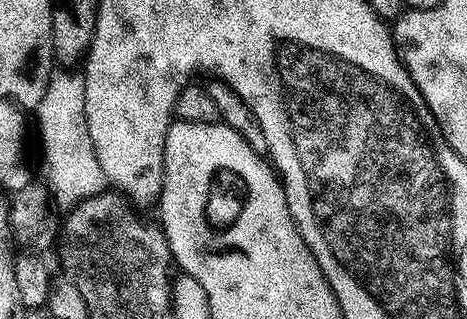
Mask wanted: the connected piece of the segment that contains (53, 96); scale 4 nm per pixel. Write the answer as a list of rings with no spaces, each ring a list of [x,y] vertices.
[[[52,71],[45,86],[37,115],[39,115],[39,144],[43,147],[43,177],[54,207],[59,210],[75,208],[82,200],[104,191],[108,187],[105,170],[97,162],[97,150],[93,138],[89,136],[89,126],[85,118],[87,91],[82,71]]]

